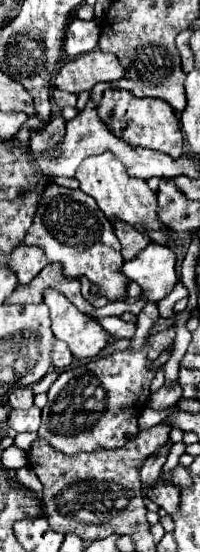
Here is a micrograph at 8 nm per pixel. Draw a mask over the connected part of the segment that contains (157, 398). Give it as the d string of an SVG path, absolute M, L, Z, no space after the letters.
M176 385L174 389L162 387L160 391L156 391L156 393L152 393L152 395L148 397L148 403L146 403L146 405L148 405L150 409L154 409L154 411L164 411L164 409L174 407L180 397L182 397L180 385Z

